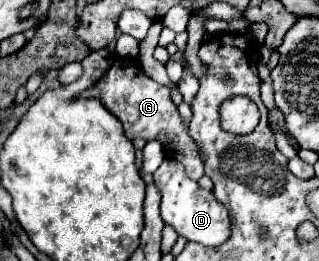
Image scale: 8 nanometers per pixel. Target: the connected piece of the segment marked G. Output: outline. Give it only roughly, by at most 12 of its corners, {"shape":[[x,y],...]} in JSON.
{"shape":[[115,61],[81,99],[99,99],[127,139],[159,139],[189,177],[205,175],[171,89]]}

